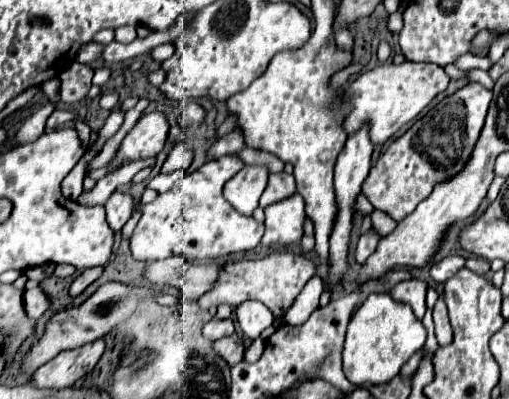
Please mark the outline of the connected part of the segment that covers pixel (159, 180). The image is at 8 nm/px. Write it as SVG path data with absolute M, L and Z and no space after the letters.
M157 175L157 177L153 177L151 181L149 181L149 187L151 189L155 189L155 191L165 191L165 189L169 189L171 185L175 183L175 175Z

